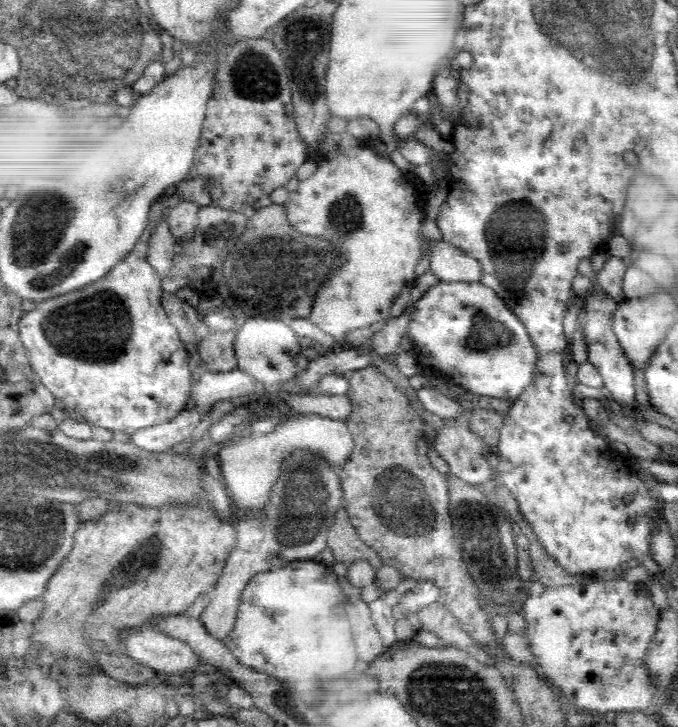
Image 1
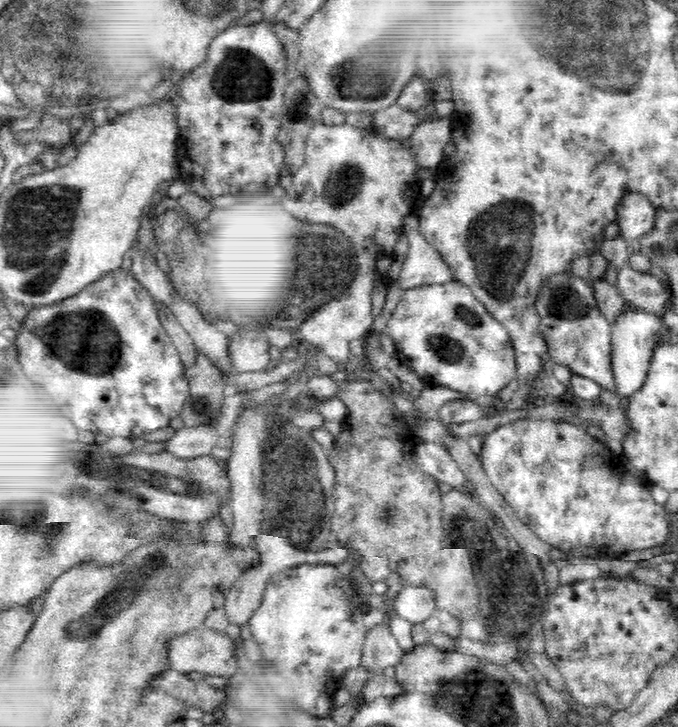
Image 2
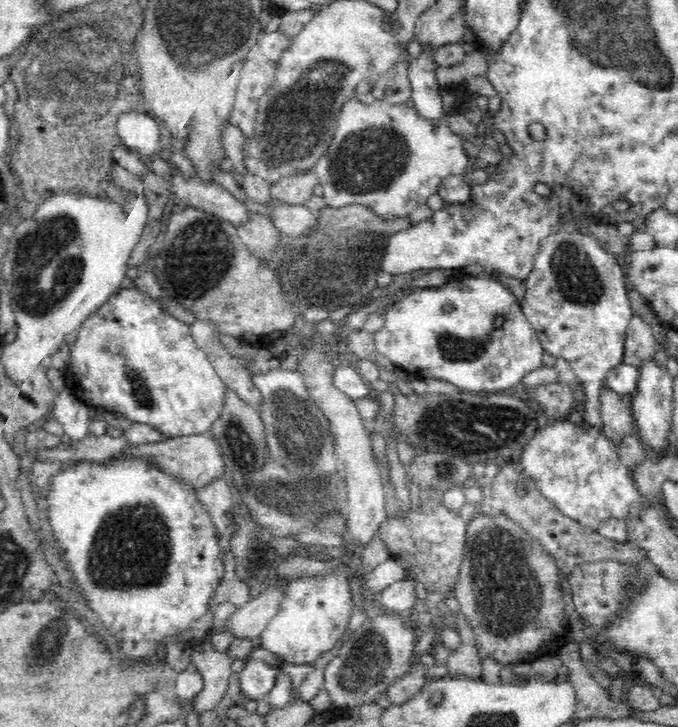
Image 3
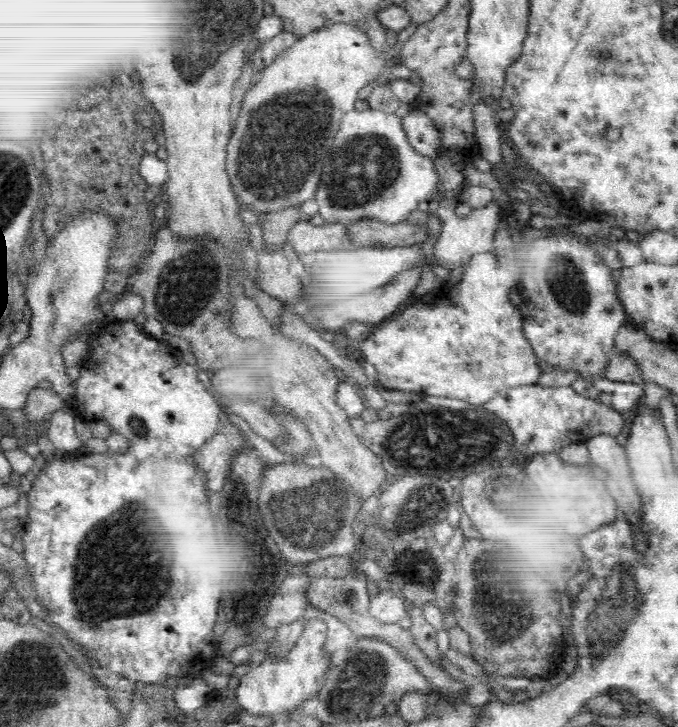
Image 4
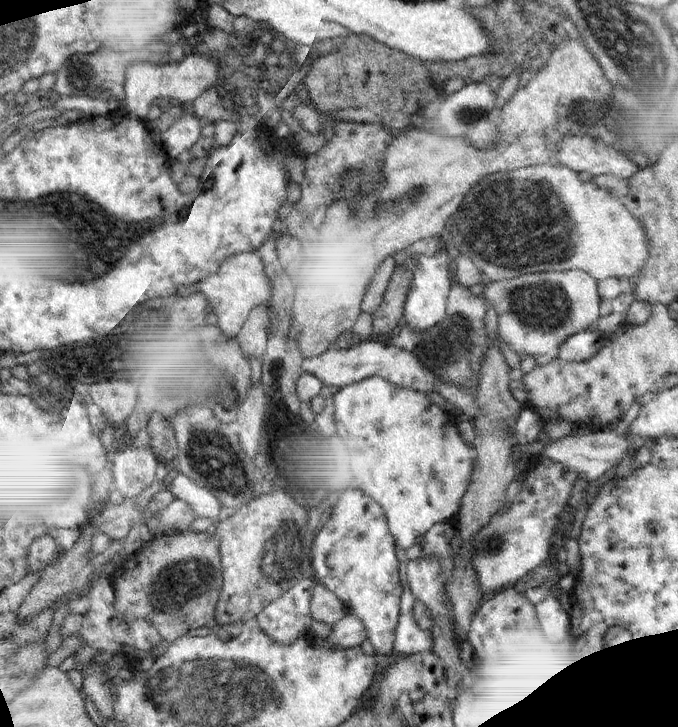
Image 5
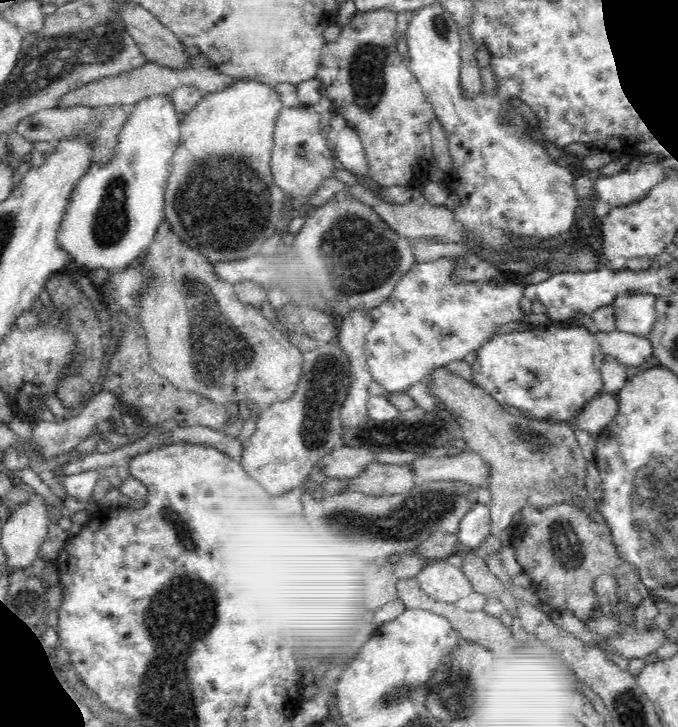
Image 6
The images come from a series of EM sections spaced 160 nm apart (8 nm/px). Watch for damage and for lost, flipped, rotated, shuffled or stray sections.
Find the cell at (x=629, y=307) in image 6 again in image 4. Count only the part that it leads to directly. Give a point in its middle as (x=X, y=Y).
(x=622, y=397)

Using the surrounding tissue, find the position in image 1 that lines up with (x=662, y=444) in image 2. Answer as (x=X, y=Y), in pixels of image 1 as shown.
(x=675, y=444)

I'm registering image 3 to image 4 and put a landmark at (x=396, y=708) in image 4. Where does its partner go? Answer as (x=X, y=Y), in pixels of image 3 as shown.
(x=404, y=695)

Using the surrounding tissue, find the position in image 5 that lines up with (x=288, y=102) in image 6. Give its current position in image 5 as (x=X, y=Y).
(x=602, y=280)

